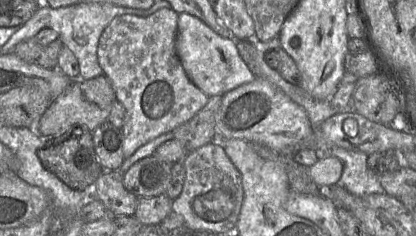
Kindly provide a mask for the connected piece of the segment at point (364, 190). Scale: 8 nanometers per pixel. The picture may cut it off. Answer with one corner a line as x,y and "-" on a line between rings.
333,147
327,154
342,162
343,170
339,184
352,194
364,197
385,192
380,184
379,175
369,169
368,155
364,152

